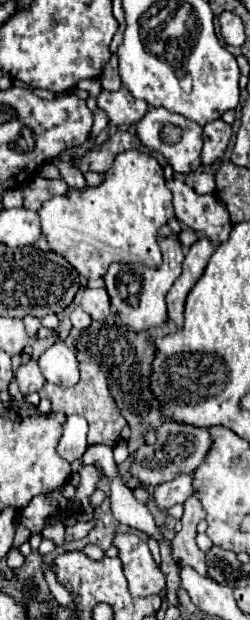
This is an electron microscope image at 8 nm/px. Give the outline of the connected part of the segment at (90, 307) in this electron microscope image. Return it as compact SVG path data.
M86 288L82 296L82 308L94 318L104 320L110 314L110 296L104 288Z

